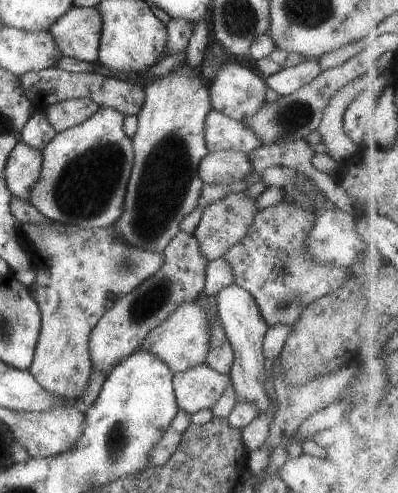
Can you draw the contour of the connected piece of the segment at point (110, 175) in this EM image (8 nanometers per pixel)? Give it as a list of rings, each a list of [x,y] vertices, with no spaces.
[[[99,107],[79,125],[57,132],[40,151],[39,177],[28,202],[48,220],[82,230],[107,228],[121,215],[123,196],[132,166],[131,140],[121,130],[124,115]]]

